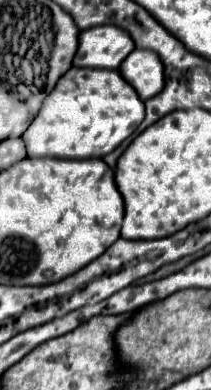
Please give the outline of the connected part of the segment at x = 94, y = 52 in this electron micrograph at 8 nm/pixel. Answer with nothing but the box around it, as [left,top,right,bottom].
[74,26,134,70]

